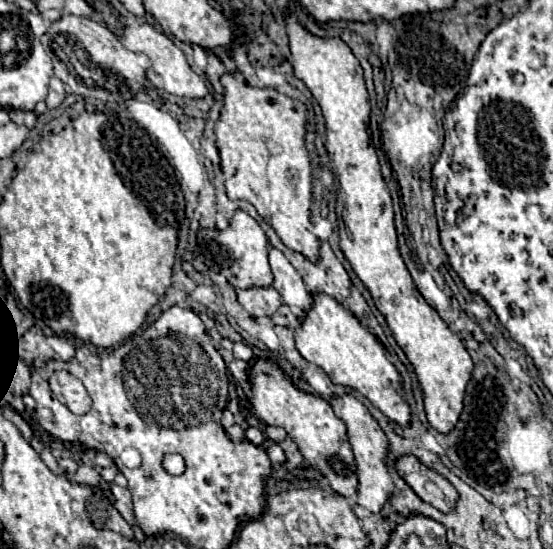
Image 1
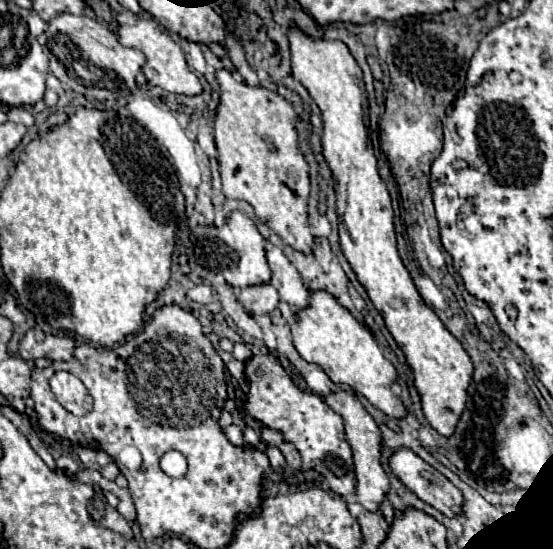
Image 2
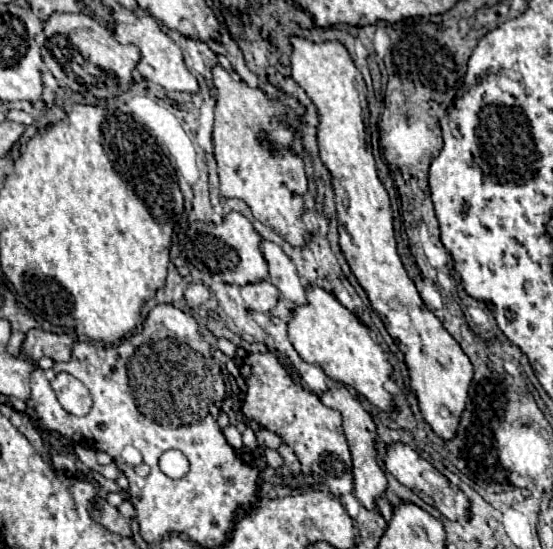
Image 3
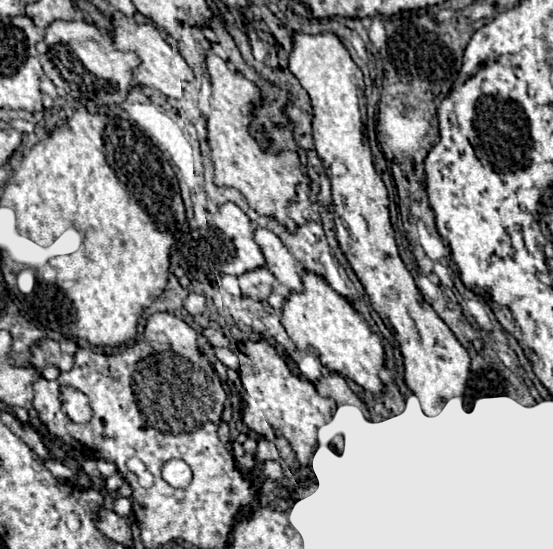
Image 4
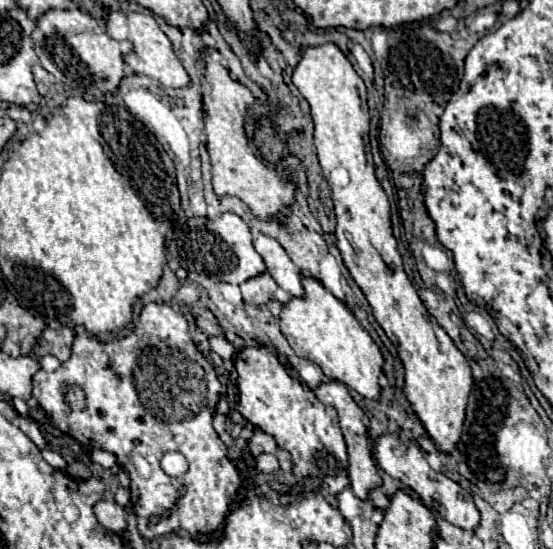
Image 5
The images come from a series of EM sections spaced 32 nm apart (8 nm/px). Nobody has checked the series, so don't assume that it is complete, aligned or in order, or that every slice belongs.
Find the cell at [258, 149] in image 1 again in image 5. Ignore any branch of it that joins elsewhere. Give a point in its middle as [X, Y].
[236, 171]

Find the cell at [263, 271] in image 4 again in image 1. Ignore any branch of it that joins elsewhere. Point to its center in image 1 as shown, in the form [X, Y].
[258, 301]

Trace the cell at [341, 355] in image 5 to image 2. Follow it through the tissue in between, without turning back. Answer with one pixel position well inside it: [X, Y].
[325, 334]

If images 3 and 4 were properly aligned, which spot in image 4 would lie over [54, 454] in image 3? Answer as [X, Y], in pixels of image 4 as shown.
[57, 463]

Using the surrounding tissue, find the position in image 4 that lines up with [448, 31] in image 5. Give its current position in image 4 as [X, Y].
[445, 22]

